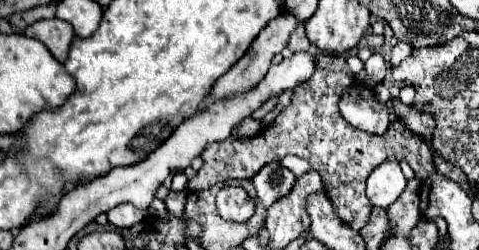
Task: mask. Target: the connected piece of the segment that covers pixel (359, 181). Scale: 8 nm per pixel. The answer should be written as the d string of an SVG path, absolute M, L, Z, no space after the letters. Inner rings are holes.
M318 55L316 73L302 85L294 89L290 105L274 119L272 127L264 127L256 137L236 139L228 137L220 143L210 143L202 151L202 169L188 181L186 193L168 193L166 205L172 213L182 213L186 195L190 192L206 190L226 179L252 179L266 163L282 161L284 155L298 155L310 161L312 169L322 175L326 195L334 203L334 209L342 221L352 225L356 231L366 225L370 217L372 203L366 196L368 175L384 161L406 161L416 177L426 179L434 175L432 149L426 147L422 137L408 131L402 121L390 123L384 135L370 135L360 129L354 129L338 109L342 93L350 87L354 75L350 73L348 63L340 55ZM174 197L174 199L172 199Z

